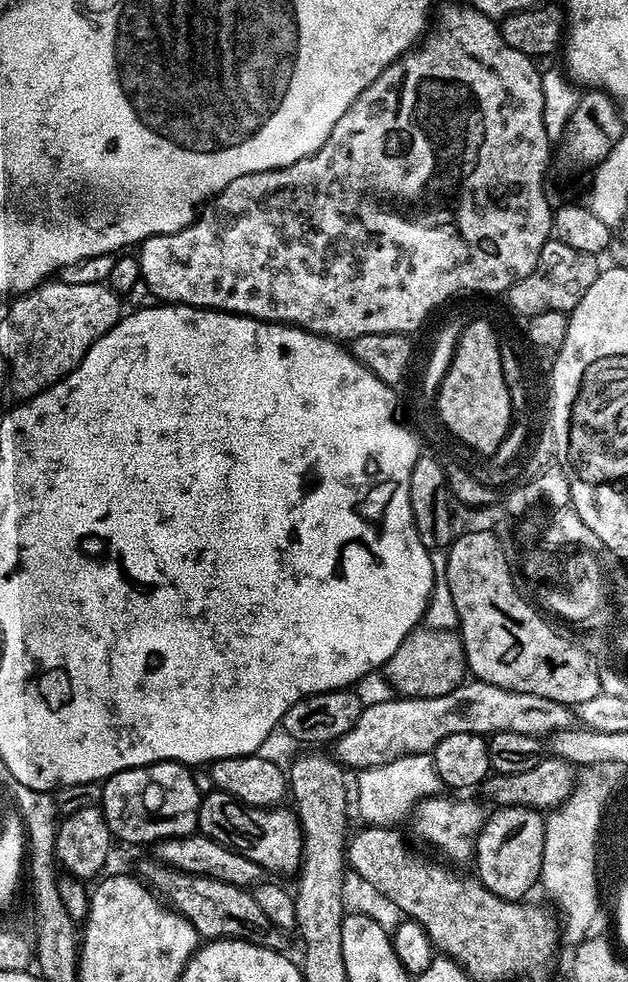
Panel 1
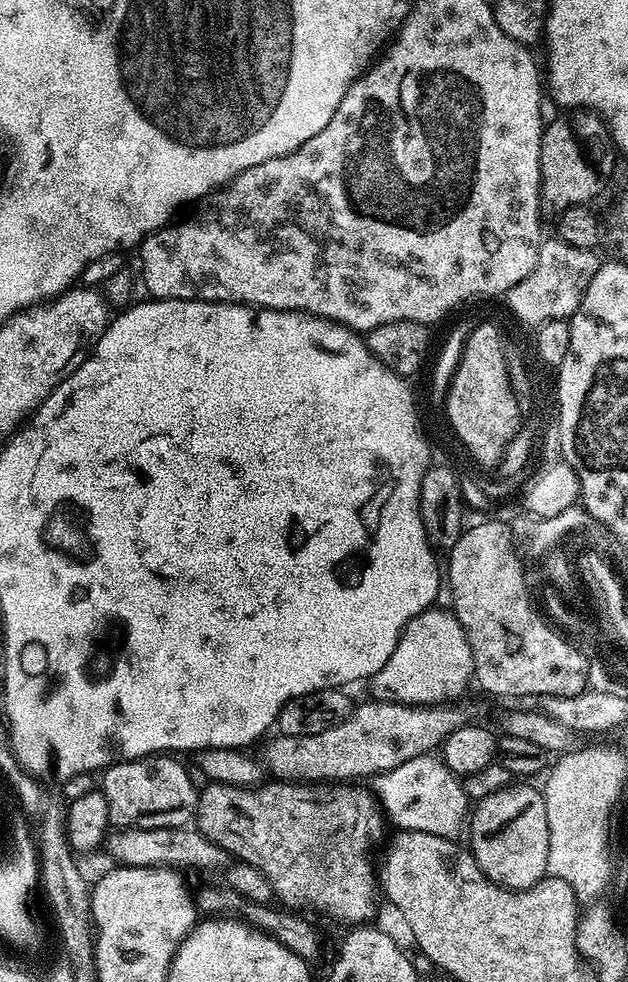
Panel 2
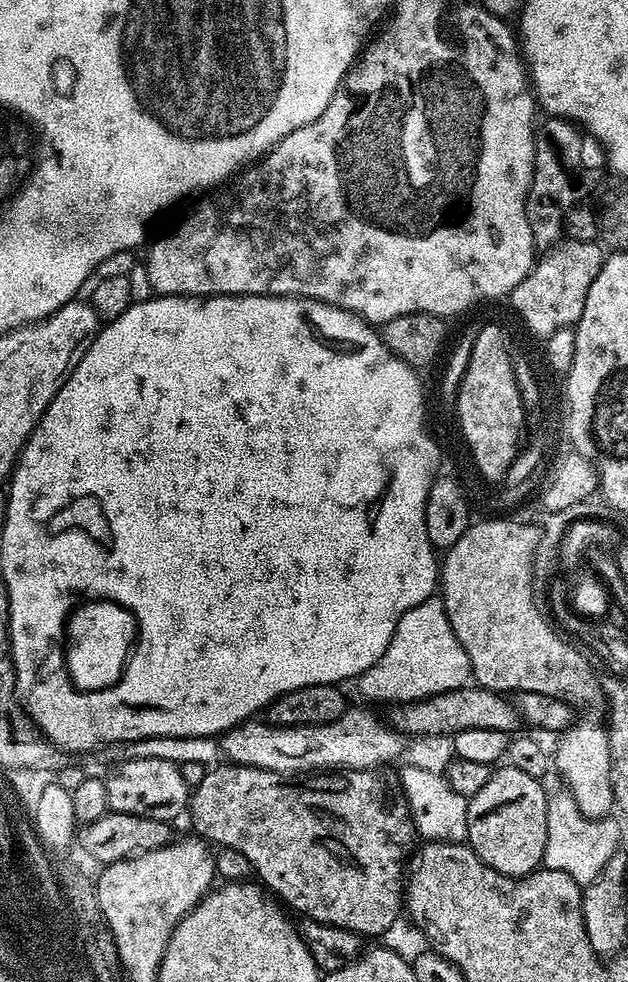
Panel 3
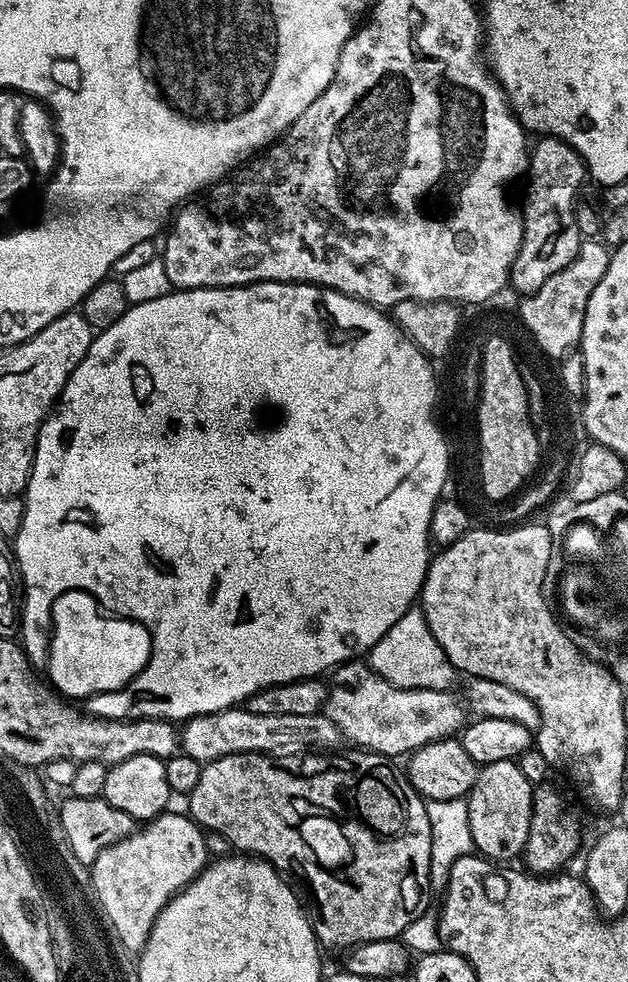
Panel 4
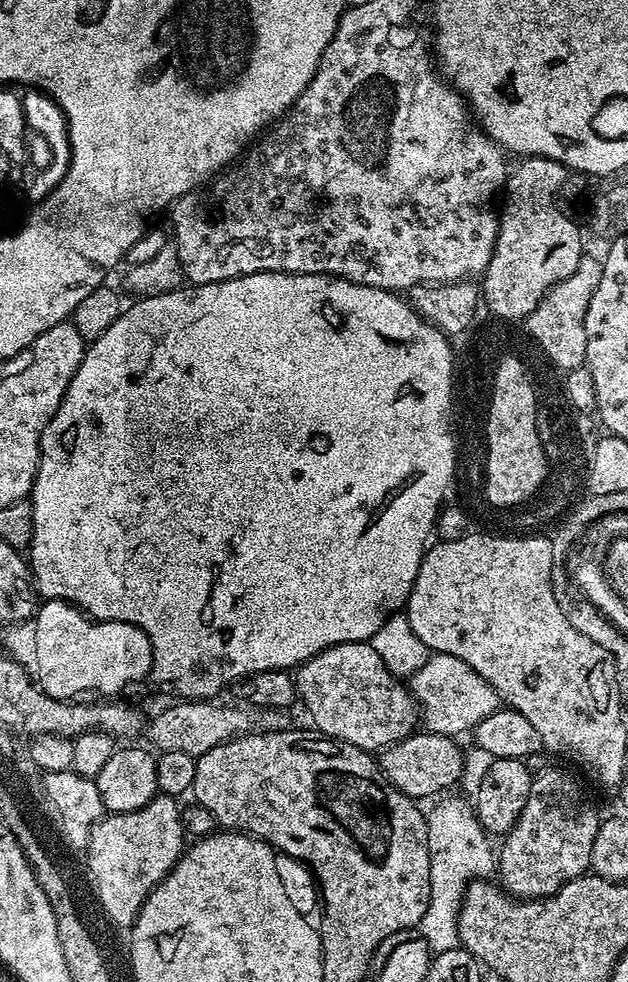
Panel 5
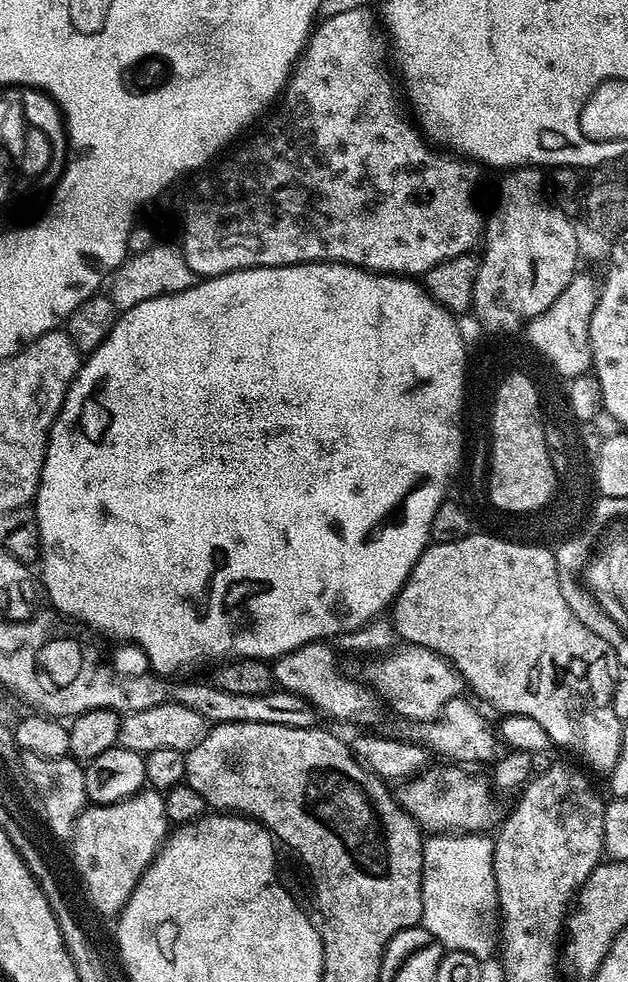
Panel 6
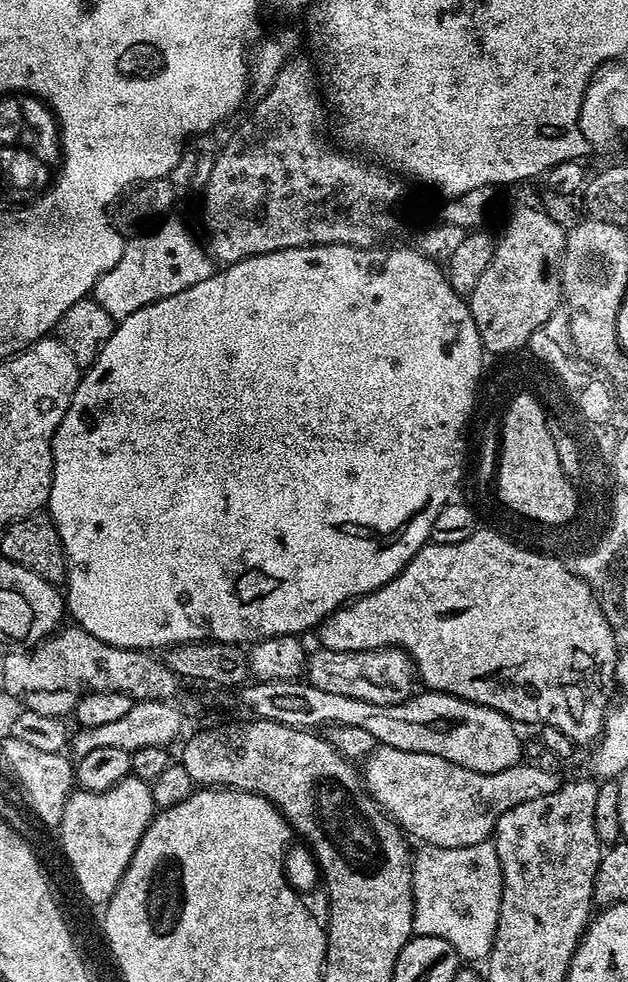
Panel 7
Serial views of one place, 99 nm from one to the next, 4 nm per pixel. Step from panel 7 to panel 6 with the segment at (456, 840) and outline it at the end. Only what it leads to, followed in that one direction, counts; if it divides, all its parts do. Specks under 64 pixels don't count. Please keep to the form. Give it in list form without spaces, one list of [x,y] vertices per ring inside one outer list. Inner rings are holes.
[[[440,762],[437,768],[425,767],[419,774],[412,776],[399,785],[400,807],[416,819],[416,823],[428,834],[484,834],[501,823],[502,811],[496,801],[493,785],[480,776],[471,776],[471,771],[452,762]]]

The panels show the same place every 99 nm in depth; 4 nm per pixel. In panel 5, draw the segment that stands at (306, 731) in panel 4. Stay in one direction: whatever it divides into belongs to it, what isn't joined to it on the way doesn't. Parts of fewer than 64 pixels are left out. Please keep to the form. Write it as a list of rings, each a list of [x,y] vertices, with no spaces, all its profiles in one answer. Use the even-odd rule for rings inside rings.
[[[184,700],[164,708],[156,717],[147,721],[146,737],[147,743],[157,753],[178,750],[181,754],[190,754],[198,757],[206,754],[206,750],[212,750],[227,740],[233,740],[244,736],[247,732],[283,732],[289,727],[285,713],[280,710],[249,710],[244,706],[230,708],[220,702],[209,702],[206,700]]]

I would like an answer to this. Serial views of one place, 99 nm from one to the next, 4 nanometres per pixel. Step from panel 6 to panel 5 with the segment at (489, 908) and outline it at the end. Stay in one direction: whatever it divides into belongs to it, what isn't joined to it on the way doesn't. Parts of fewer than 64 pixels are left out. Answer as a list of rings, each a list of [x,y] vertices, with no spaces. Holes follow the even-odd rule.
[[[456,794],[437,799],[432,813],[429,811],[426,816],[430,846],[430,902],[426,914],[420,919],[418,931],[436,954],[461,947],[458,918],[466,890],[473,880],[489,879],[498,868],[494,844],[492,848],[489,833],[481,826],[475,807],[462,797],[452,795]]]

